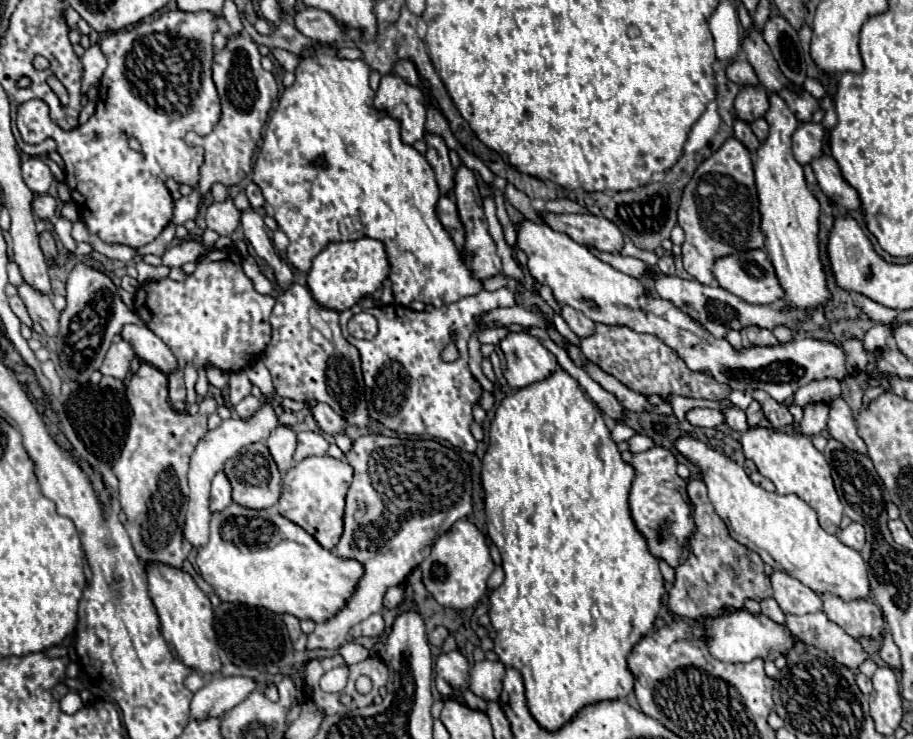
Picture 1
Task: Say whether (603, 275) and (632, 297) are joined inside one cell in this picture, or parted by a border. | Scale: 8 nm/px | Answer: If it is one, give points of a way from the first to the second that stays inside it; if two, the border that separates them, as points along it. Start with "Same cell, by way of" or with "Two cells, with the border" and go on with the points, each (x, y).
Same cell, by way of (614, 291)

